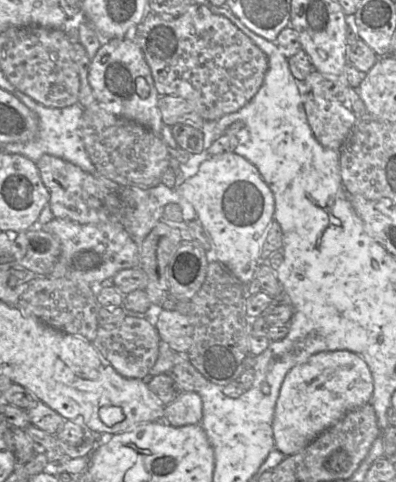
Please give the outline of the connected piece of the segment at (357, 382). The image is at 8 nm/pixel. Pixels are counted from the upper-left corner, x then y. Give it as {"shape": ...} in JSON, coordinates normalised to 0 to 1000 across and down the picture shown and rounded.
{"shape":[[[881,726],[818,728],[783,739],[720,780],[694,842],[694,929],[720,946],[758,938],[876,855],[934,834],[942,782],[922,747]]]}

